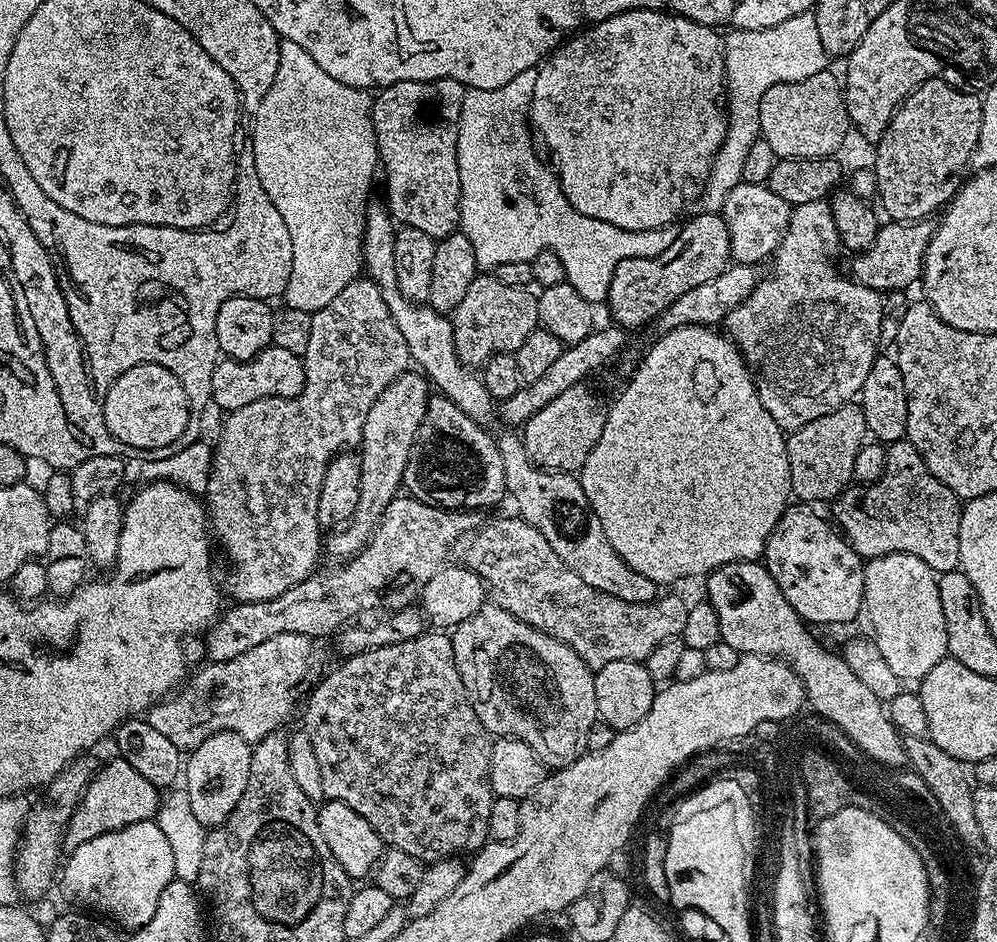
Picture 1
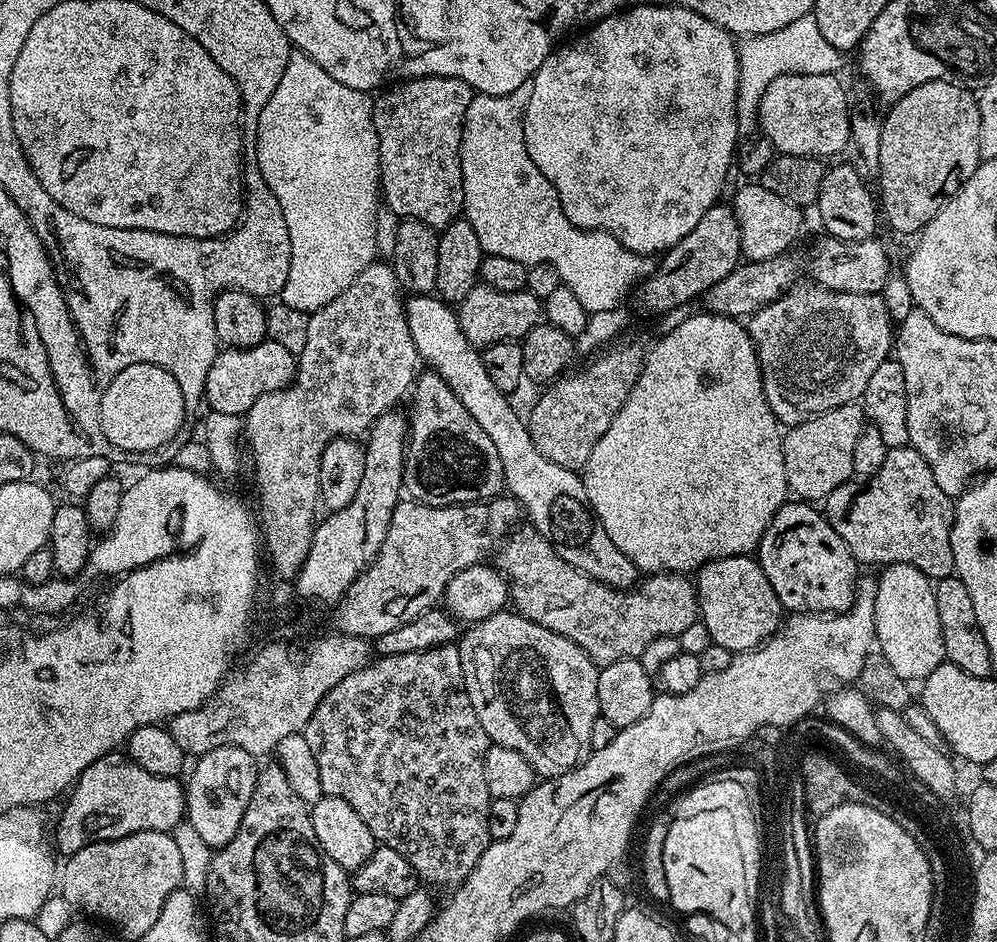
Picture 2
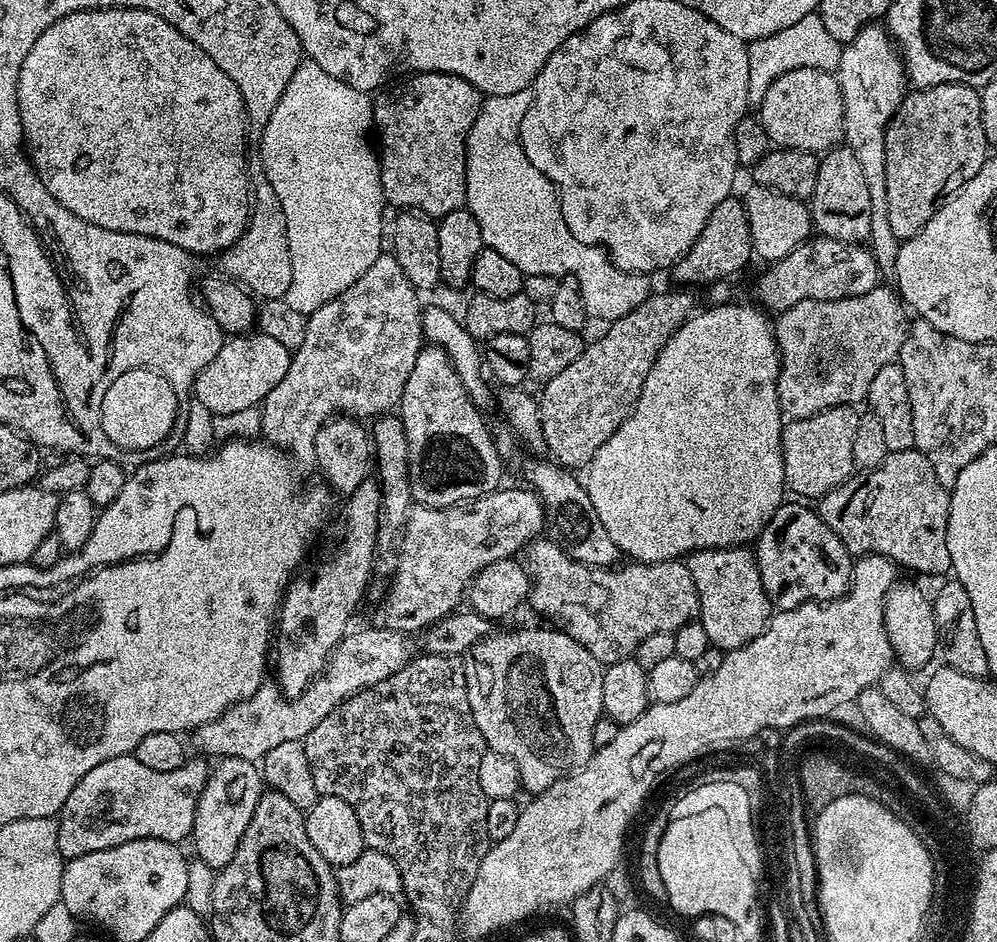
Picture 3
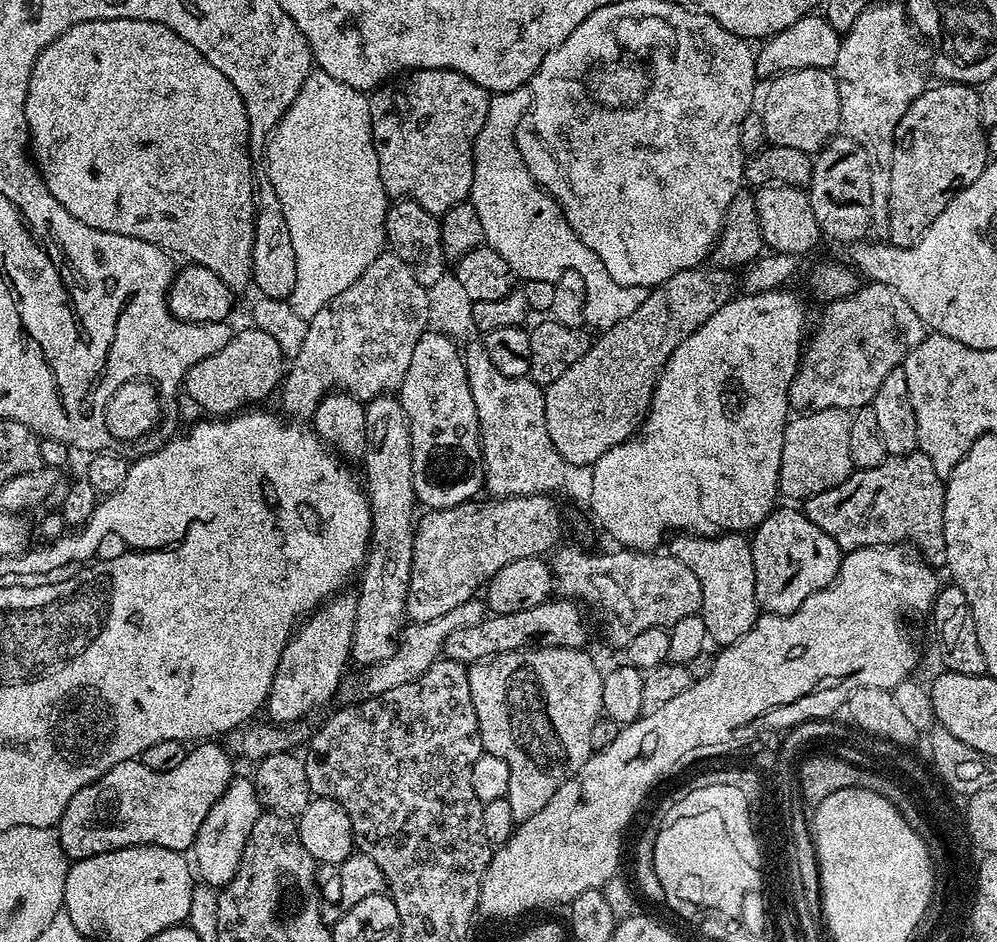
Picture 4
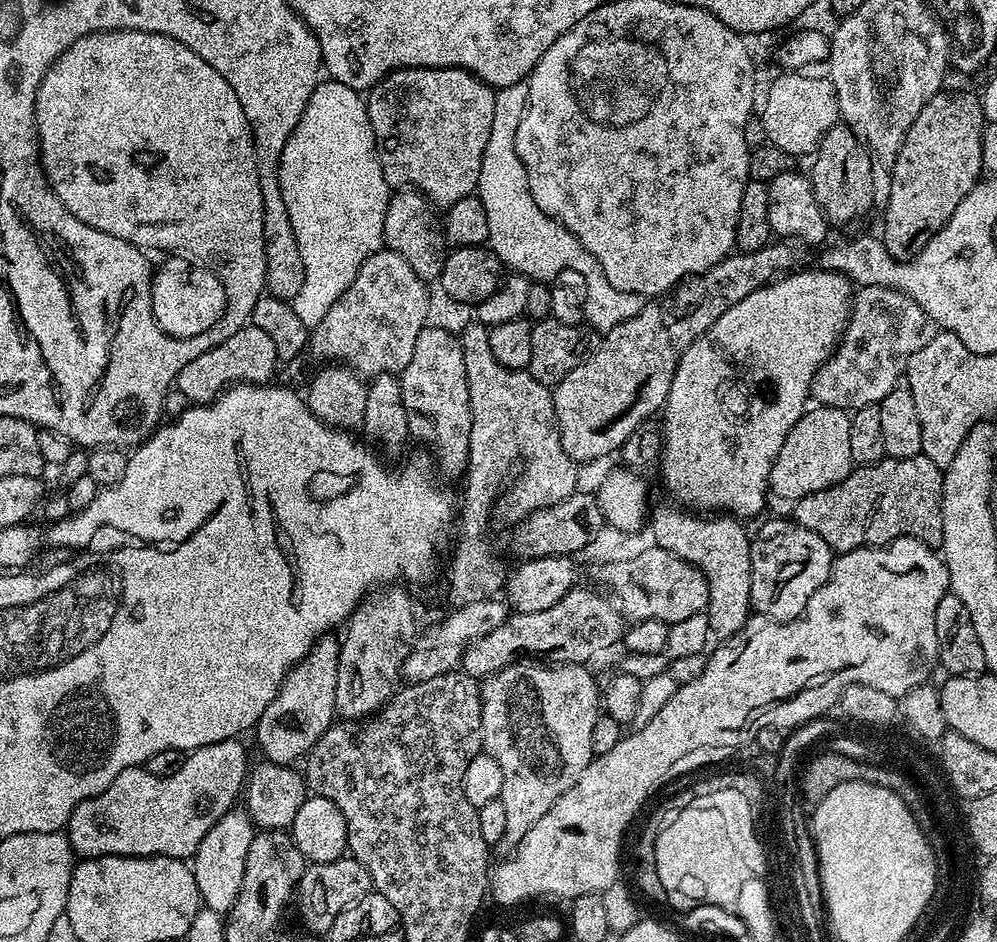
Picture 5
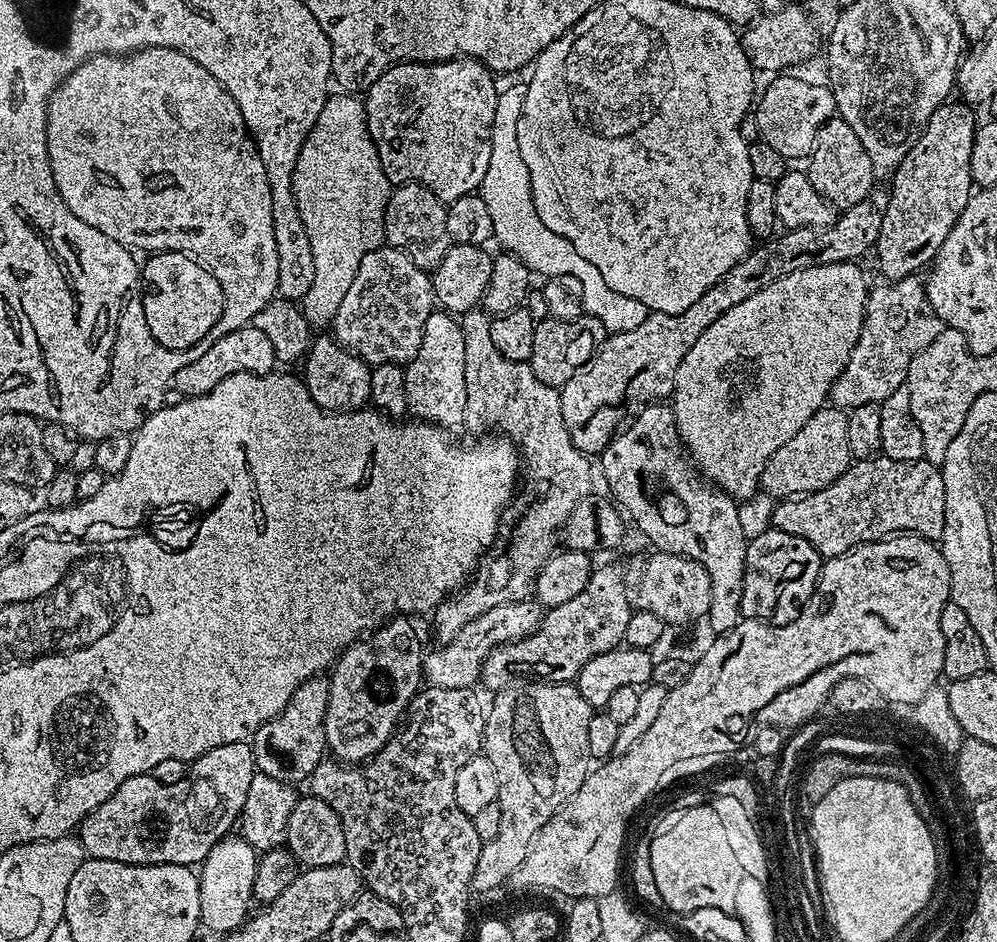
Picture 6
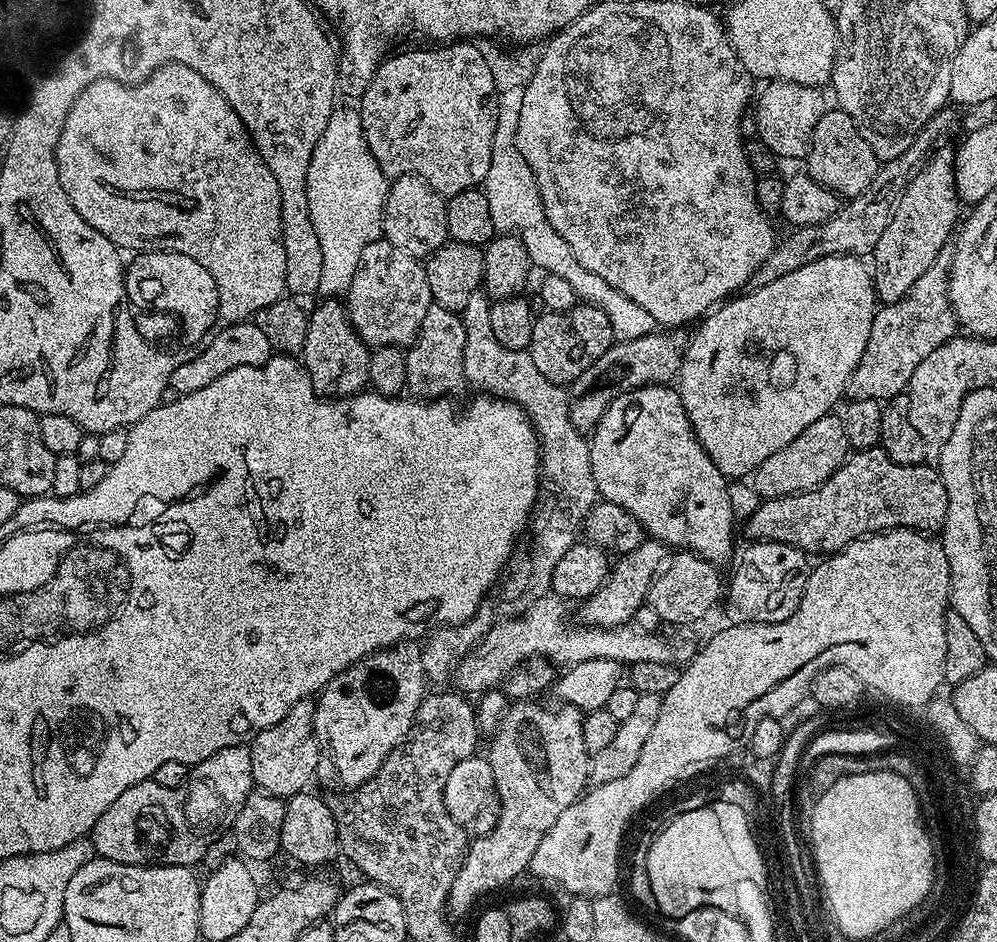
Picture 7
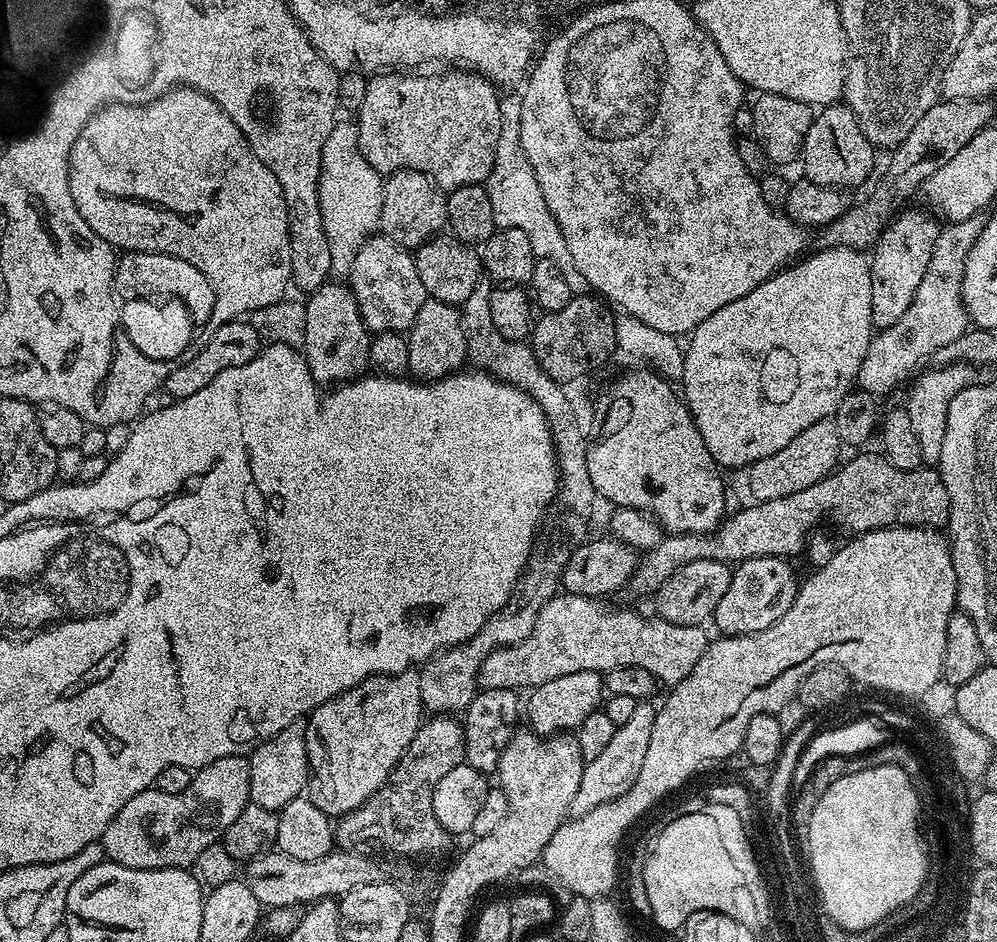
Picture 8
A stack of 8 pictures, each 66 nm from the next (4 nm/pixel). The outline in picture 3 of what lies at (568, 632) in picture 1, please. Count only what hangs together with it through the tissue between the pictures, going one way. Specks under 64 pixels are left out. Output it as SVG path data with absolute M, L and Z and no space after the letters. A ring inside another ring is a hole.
M537 538L523 550L522 560L532 583L530 605L532 604L533 610L538 615L545 616L548 619L545 621L566 626L568 636L574 638L574 642L586 646L586 650L590 650L590 654L594 654L602 666L635 657L638 646L642 646L642 641L650 638L650 634L676 633L680 628L693 623L700 614L698 590L683 559L649 564L628 562L625 563L625 568L595 568L570 559L550 538Z

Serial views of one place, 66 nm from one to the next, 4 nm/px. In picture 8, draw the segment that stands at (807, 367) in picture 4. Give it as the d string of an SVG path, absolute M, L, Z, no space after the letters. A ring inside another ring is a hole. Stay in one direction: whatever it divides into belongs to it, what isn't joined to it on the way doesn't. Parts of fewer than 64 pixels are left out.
M971 216L968 220L941 227L930 266L926 266L922 286L918 286L918 294L914 302L910 302L910 310L906 310L906 314L902 314L894 326L881 328L873 335L866 358L862 358L862 366L856 375L859 391L869 392L877 398L890 395L903 380L911 381L922 366L929 363L927 360L931 361L936 352L942 350L942 346L950 346L950 342L962 338L969 331L968 311L964 308L962 298L962 278L966 258L981 227L980 216Z

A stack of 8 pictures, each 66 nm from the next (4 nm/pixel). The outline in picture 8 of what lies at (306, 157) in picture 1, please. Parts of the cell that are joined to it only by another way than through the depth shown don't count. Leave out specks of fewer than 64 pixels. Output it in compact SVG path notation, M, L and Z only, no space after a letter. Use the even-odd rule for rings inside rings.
M333 123L322 154L319 202L326 238L330 242L330 266L337 277L344 278L351 273L360 247L377 235L382 218L385 177L374 170L362 154L360 131L355 123L340 123Z

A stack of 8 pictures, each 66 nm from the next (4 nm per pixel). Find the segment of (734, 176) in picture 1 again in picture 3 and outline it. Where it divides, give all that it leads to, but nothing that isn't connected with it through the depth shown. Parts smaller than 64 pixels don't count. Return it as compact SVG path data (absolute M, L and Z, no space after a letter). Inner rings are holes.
M813 14L794 22L794 26L786 26L786 30L778 30L778 34L770 34L766 38L758 38L748 44L750 58L750 86L748 87L748 103L759 106L766 90L782 74L790 70L813 68L823 72L835 73L842 58L842 46L826 31L819 14Z

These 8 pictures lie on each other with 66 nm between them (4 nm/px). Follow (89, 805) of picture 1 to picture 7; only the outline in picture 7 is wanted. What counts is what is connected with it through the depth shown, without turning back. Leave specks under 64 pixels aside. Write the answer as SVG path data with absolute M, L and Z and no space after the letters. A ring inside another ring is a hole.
M248 744L226 746L210 758L195 765L189 771L186 782L177 788L158 786L158 782L144 780L141 784L122 790L122 795L98 818L90 833L92 851L99 859L119 864L183 864L196 866L196 863L208 852L208 847L227 833L238 818L238 810L248 801L254 791L252 767L250 766L251 747Z

